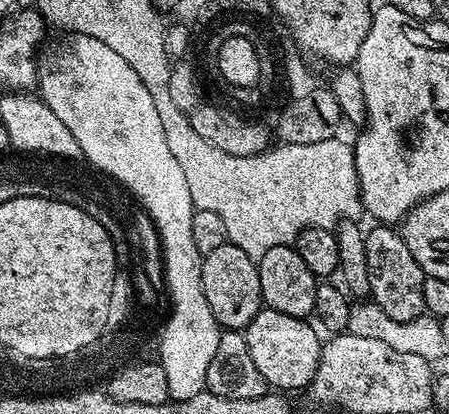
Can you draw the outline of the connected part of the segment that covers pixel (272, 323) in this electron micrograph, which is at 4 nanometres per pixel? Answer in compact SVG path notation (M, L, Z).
M263 307L262 311L256 314L256 318L252 318L252 322L246 325L244 335L248 354L252 354L252 362L256 362L256 370L264 374L267 385L271 389L305 389L314 381L323 341L318 340L320 336L313 323Z

